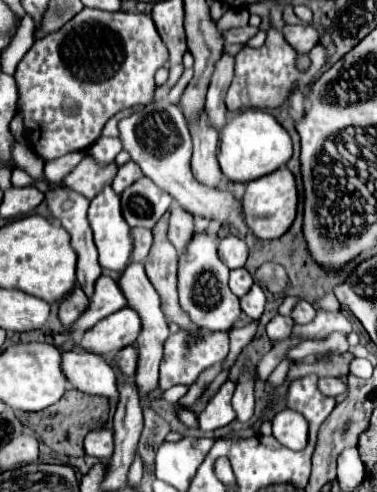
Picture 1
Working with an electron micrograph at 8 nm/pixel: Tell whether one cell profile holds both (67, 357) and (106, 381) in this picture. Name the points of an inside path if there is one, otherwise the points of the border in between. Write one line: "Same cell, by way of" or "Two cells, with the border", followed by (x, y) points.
Same cell, by way of (77, 367)

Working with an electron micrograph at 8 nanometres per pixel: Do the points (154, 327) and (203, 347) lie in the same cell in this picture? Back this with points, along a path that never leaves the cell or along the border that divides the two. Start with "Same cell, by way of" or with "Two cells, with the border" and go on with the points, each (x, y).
Two cells, with the border (159, 389), (159, 367), (163, 356), (163, 345), (166, 341), (166, 338), (168, 338), (168, 336), (171, 335)

